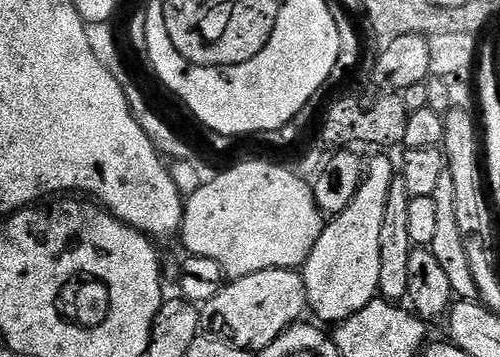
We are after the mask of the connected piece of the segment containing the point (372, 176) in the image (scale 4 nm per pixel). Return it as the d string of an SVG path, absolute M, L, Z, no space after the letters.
M385 157L368 158L355 199L351 199L347 211L336 214L326 224L305 261L305 300L318 322L346 321L378 296L379 234L383 232L383 211L387 211L387 195L394 176L394 162L392 165Z

